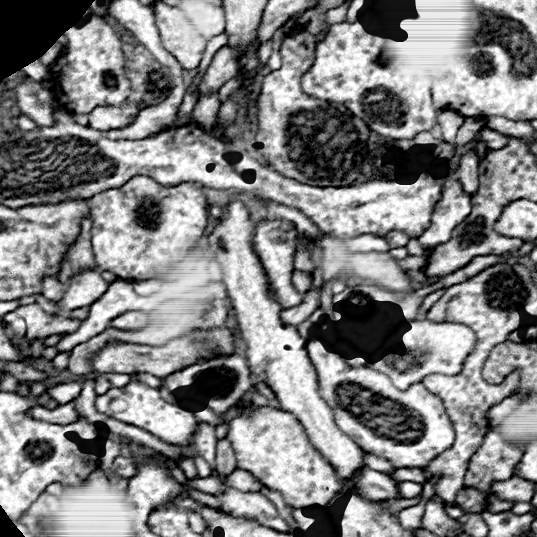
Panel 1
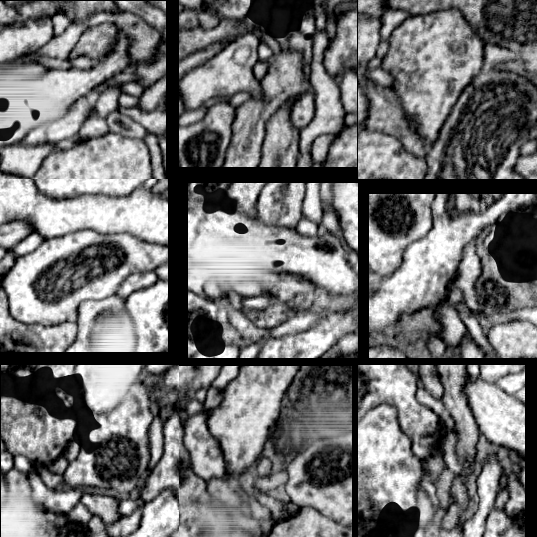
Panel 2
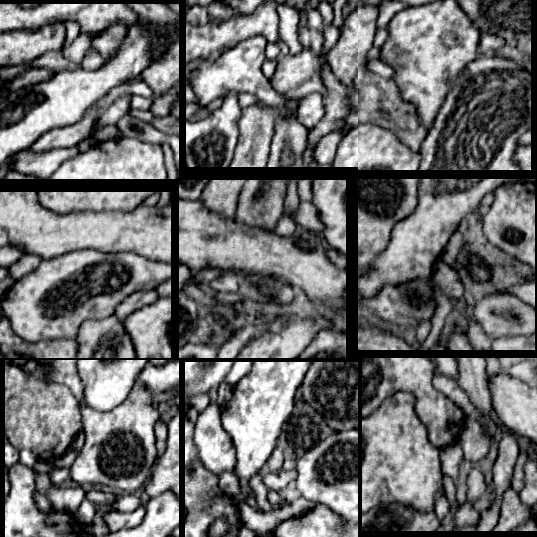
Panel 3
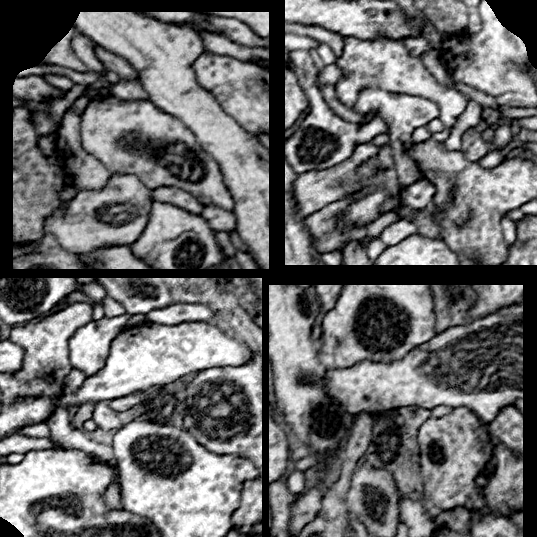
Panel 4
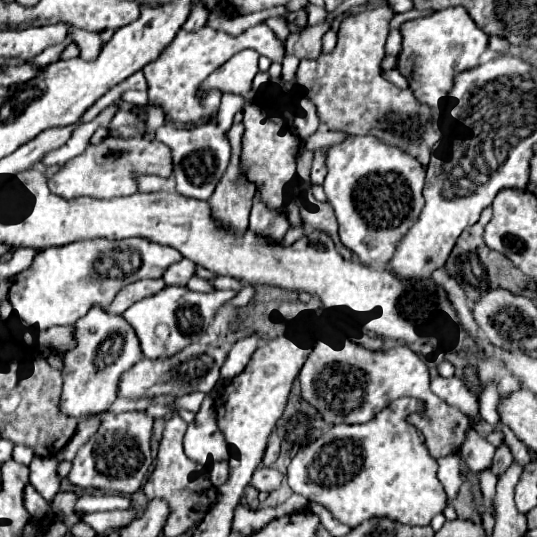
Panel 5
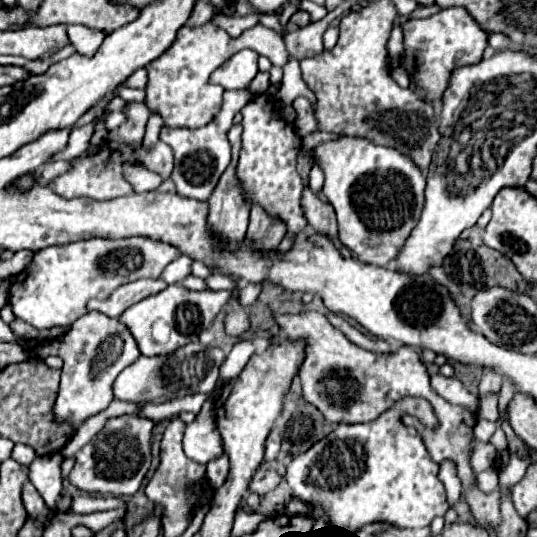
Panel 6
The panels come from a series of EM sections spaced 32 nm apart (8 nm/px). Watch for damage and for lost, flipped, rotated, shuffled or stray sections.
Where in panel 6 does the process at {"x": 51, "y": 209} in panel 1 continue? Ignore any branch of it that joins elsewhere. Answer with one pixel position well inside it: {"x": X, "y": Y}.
{"x": 433, "y": 47}

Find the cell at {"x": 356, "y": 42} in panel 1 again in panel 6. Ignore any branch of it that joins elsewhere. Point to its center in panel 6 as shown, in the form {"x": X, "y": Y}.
{"x": 382, "y": 471}

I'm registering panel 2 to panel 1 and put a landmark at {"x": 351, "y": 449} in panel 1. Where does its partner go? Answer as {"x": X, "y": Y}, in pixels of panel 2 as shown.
{"x": 62, "y": 227}

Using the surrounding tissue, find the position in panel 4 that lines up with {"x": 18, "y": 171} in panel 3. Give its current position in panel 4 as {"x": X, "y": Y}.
{"x": 191, "y": 25}

